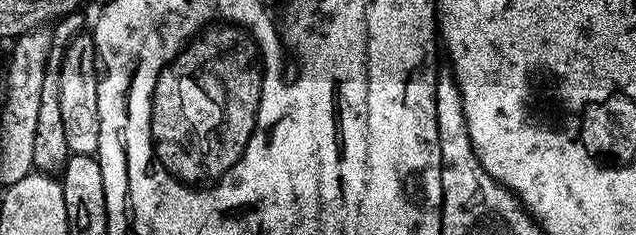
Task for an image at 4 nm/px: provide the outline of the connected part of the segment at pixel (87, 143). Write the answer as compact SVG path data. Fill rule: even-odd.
M82 30L65 47L59 74L59 114L63 114L63 134L72 154L96 156L99 146L99 61L97 43Z

